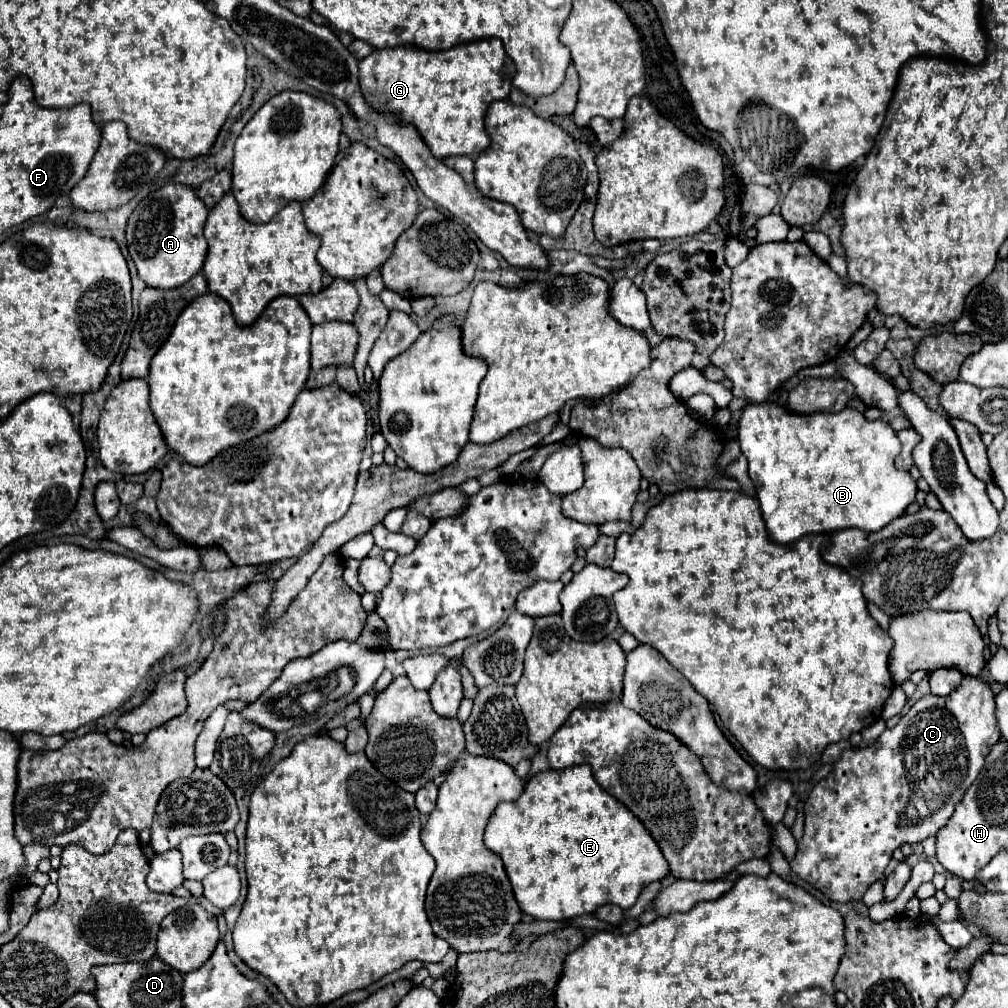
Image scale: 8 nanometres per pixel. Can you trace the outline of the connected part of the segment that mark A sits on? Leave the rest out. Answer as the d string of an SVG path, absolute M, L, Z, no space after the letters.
M175 183L163 185L135 207L127 221L127 247L139 277L149 287L175 289L201 271L207 255L207 239L203 237L205 219L205 203L197 199L191 187Z

